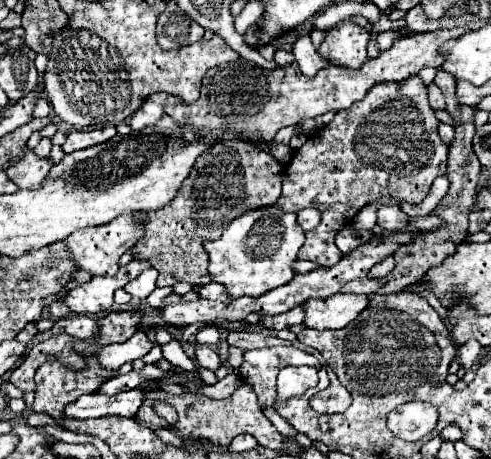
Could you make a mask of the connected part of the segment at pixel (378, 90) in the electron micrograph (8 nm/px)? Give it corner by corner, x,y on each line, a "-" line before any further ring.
416,74
402,82
380,82
374,84
364,100
354,102
350,108
340,110
336,118
320,128
314,136
310,136
292,156
290,164
284,170
282,196
278,198
278,206
286,212
298,212
308,206
316,206
322,214
322,222
316,230
306,232
306,242
298,252
298,258
318,262
320,266
334,266
342,252
334,244
334,236
340,228
352,222
352,218
370,202
380,196
394,196
406,200
410,204
420,204
436,176
446,174
446,154
448,146
438,136
436,112
428,104
428,86

